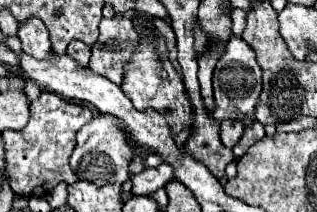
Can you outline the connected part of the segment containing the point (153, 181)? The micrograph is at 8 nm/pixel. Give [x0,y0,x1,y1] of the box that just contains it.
[132,162,174,196]

